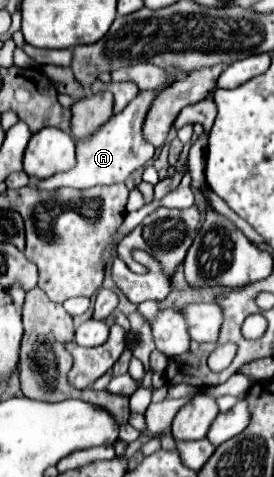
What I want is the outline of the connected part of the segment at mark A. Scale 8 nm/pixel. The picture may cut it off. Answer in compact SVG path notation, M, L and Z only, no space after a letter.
M166 67L168 79L164 87L156 87L156 91L140 91L122 111L116 111L100 131L94 131L88 135L88 139L74 139L76 141L76 165L70 171L56 173L48 179L42 179L36 183L40 189L58 189L58 187L76 187L76 189L88 189L94 185L112 185L112 183L122 183L132 171L148 163L154 155L154 147L144 139L142 127L144 127L144 115L148 115L150 105L154 97L166 89L170 83L174 83L180 75L176 67Z

